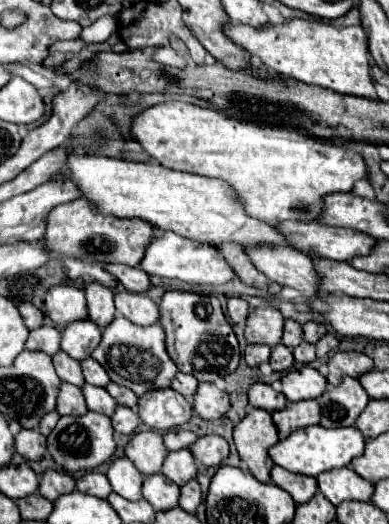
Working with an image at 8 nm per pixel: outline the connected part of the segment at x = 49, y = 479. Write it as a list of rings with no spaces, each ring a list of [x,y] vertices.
[[[48,469],[42,473],[40,477],[40,487],[38,487],[38,493],[42,497],[46,497],[48,501],[56,501],[60,495],[64,493],[70,493],[76,489],[76,483],[70,475],[62,473],[62,471],[54,471],[54,469]]]

